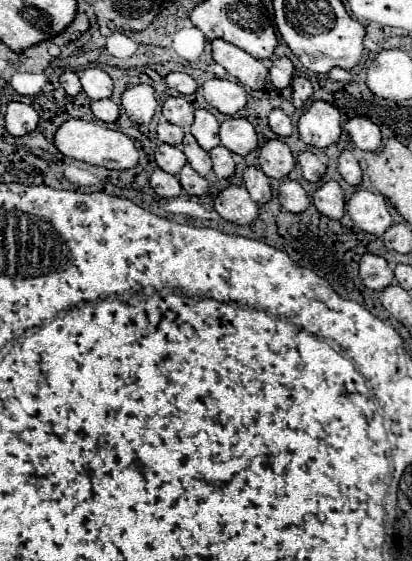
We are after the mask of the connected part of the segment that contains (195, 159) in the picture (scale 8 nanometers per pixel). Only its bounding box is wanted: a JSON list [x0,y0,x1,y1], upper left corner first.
[181,133,211,177]

